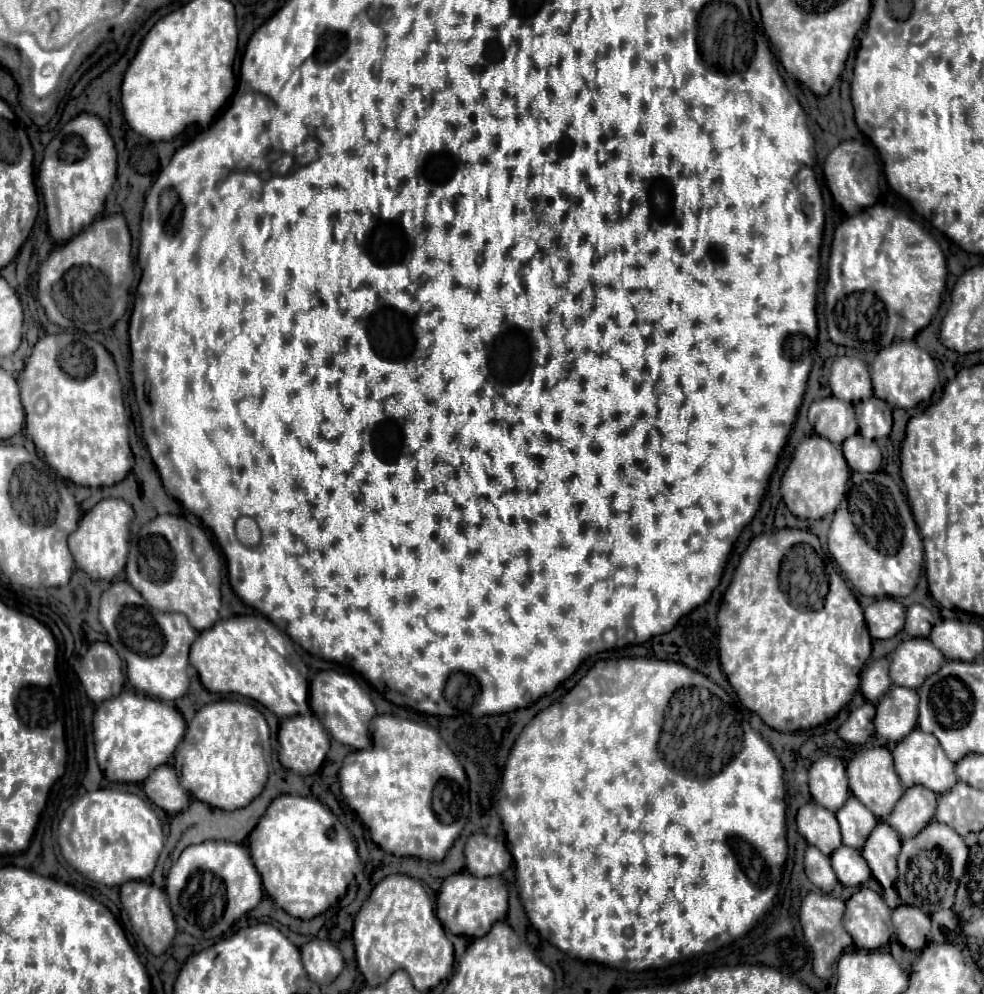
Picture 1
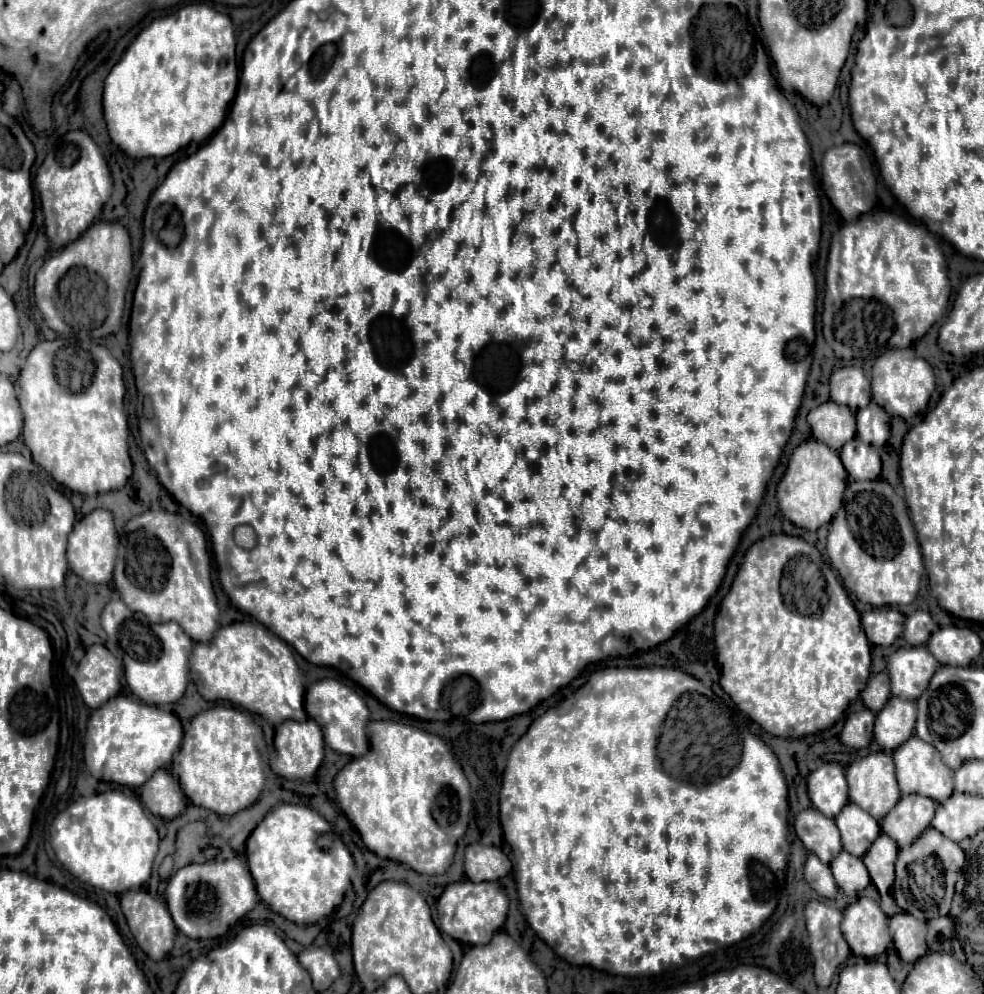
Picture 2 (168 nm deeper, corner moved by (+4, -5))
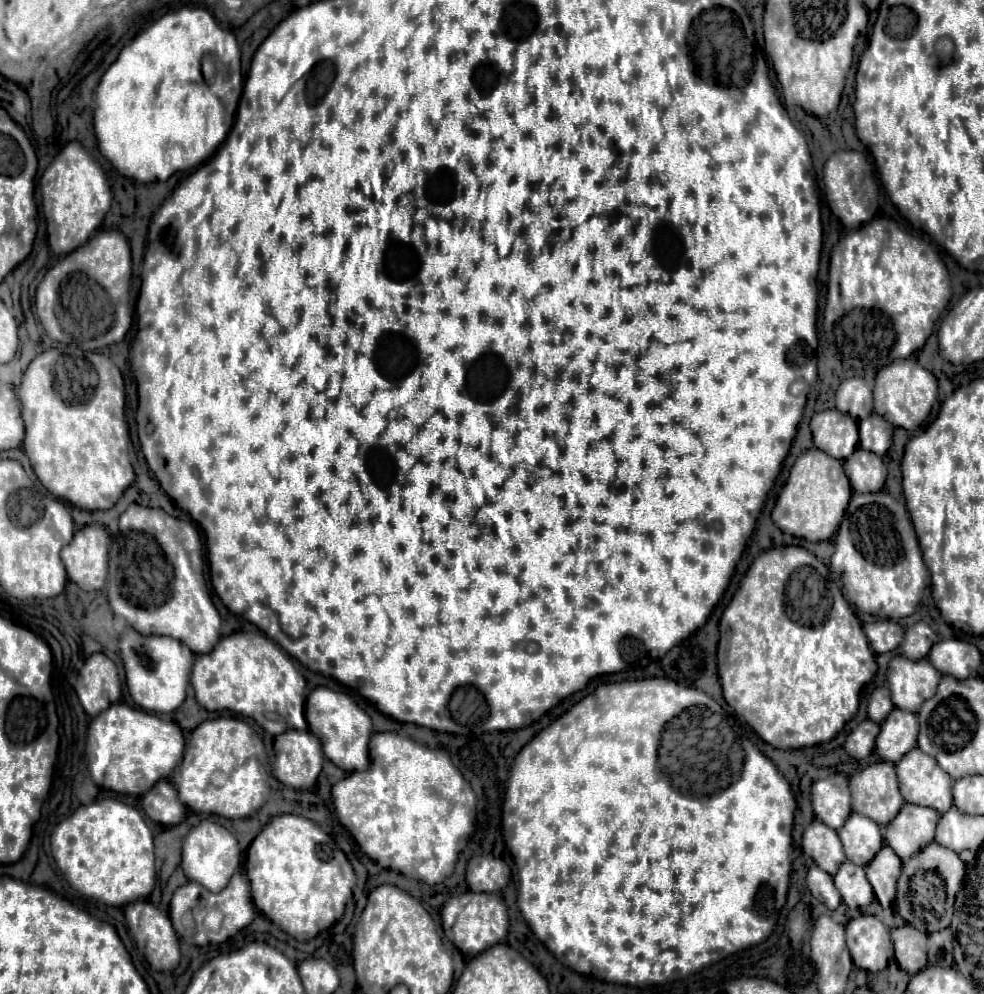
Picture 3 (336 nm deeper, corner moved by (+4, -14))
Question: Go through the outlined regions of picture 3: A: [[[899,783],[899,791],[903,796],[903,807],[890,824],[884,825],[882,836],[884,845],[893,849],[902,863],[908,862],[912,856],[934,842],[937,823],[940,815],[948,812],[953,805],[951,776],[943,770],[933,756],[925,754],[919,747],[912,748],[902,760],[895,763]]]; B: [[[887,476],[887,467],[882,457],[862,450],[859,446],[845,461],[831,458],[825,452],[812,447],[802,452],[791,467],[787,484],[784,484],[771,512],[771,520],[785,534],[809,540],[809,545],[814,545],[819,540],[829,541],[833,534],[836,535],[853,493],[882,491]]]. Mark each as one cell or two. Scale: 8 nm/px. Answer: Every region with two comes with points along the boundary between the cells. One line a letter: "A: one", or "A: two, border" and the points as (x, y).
A: two, border (904, 803), (910, 802), (932, 807), (940, 814)
B: two, border (842, 461), (842, 470), (854, 492)

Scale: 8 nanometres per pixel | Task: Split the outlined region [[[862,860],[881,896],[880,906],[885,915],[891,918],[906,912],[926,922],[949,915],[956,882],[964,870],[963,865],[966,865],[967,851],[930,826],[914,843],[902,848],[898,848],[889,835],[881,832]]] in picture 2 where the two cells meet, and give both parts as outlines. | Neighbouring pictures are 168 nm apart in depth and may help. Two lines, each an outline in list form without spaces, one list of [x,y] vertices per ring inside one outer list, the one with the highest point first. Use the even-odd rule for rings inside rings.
[[[928,827],[910,846],[898,848],[892,898],[895,898],[902,912],[911,913],[919,921],[926,922],[936,917],[948,916],[956,892],[956,882],[964,870],[966,860],[965,849],[933,827]]]
[[[881,832],[862,858],[870,879],[881,896],[881,909],[889,918],[902,912],[895,898],[892,898],[892,884],[896,877],[894,865],[897,855],[898,845],[889,835]]]

